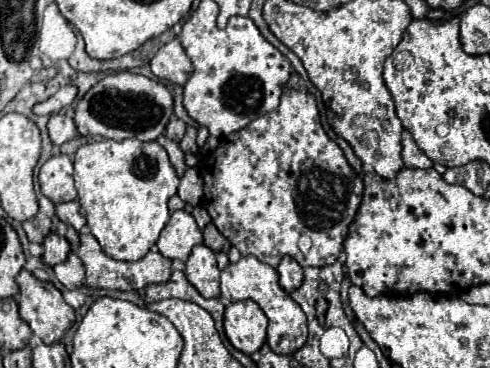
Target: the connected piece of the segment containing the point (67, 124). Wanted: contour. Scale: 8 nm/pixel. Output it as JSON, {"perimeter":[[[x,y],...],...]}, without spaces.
{"perimeter":[[[52,114],[50,122],[48,122],[48,134],[50,134],[52,144],[60,146],[60,144],[76,138],[78,130],[76,130],[72,118],[68,118],[64,114]]]}

